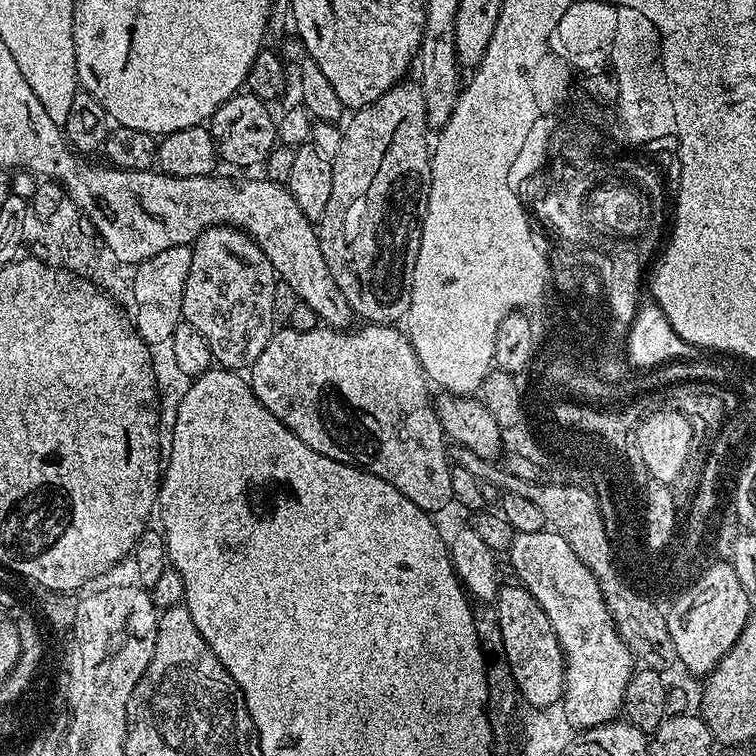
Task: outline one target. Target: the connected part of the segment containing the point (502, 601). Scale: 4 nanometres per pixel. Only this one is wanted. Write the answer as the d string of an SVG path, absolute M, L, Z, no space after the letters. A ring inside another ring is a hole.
M519 582L506 583L494 599L498 626L502 630L502 641L511 669L516 670L521 688L536 706L554 703L556 693L564 685L564 651L550 626L550 618L538 606L538 602Z

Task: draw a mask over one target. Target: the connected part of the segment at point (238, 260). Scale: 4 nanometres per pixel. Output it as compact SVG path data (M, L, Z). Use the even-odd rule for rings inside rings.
M212 225L191 245L190 272L183 288L182 318L194 326L211 350L213 361L228 371L244 372L251 369L259 354L265 350L276 331L273 314L274 286L277 274L265 252L257 246L255 239L243 229L228 225Z

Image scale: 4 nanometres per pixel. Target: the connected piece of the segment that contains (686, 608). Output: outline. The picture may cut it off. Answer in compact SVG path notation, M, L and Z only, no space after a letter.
M714 563L703 575L703 581L693 593L684 596L675 606L675 611L667 618L670 638L674 638L677 661L688 672L699 678L707 677L716 669L716 664L738 642L748 621L748 613L753 611L750 593L742 586L731 564Z

